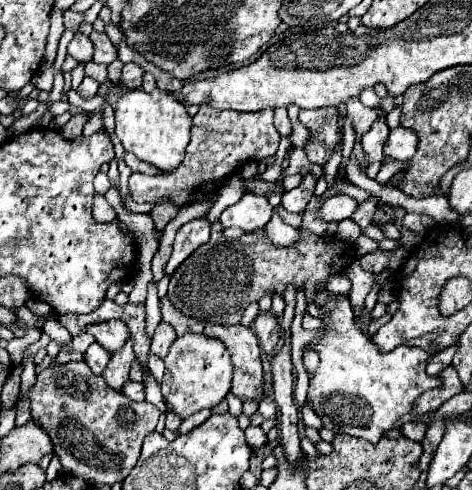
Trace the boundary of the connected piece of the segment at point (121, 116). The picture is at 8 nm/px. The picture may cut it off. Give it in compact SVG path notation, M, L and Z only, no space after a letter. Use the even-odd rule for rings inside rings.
M132 89L120 97L114 117L116 117L116 137L122 141L126 151L134 153L138 159L162 171L176 169L182 163L184 149L190 141L192 117L176 97L160 89L156 89L154 93Z

